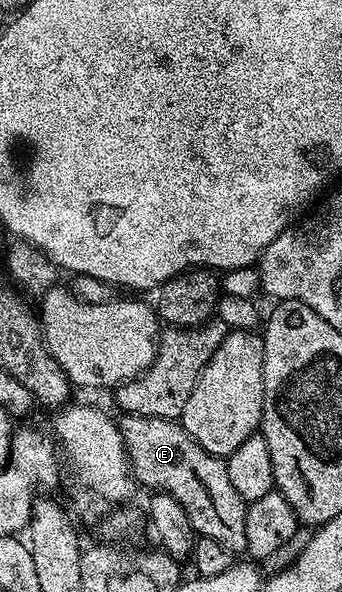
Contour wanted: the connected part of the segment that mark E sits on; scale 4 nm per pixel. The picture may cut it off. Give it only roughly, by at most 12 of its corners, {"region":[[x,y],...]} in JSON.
{"region":[[124,415],[133,478],[199,536],[246,550],[248,505],[175,420]]}

